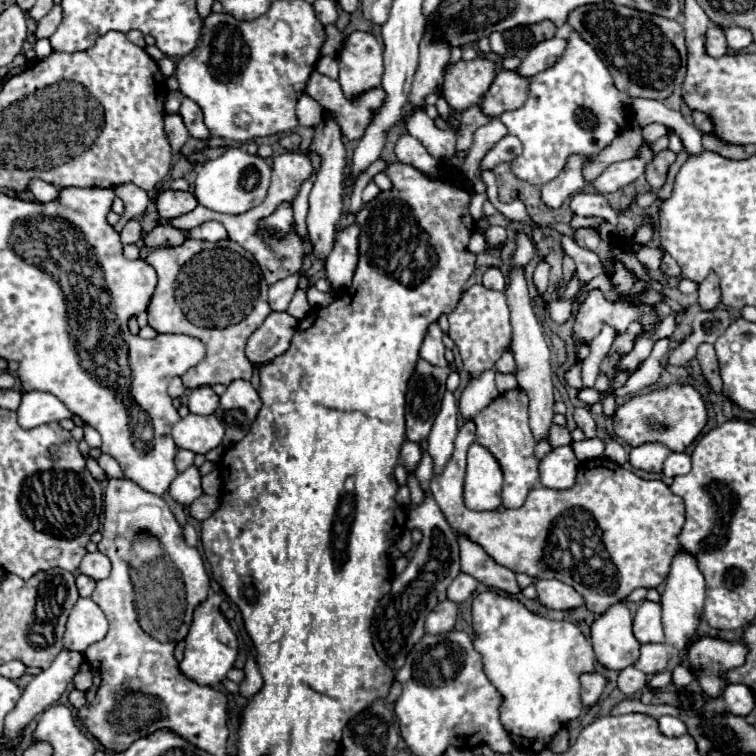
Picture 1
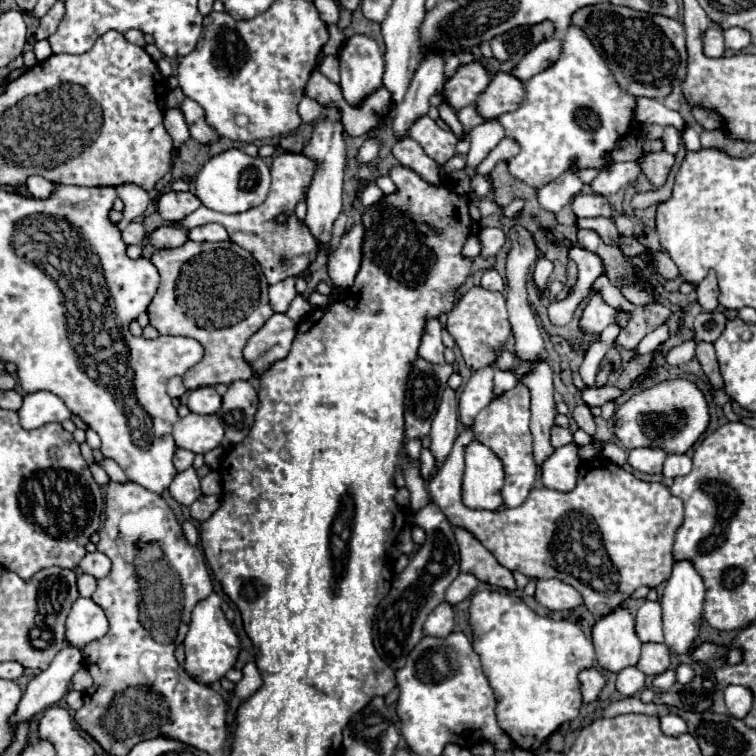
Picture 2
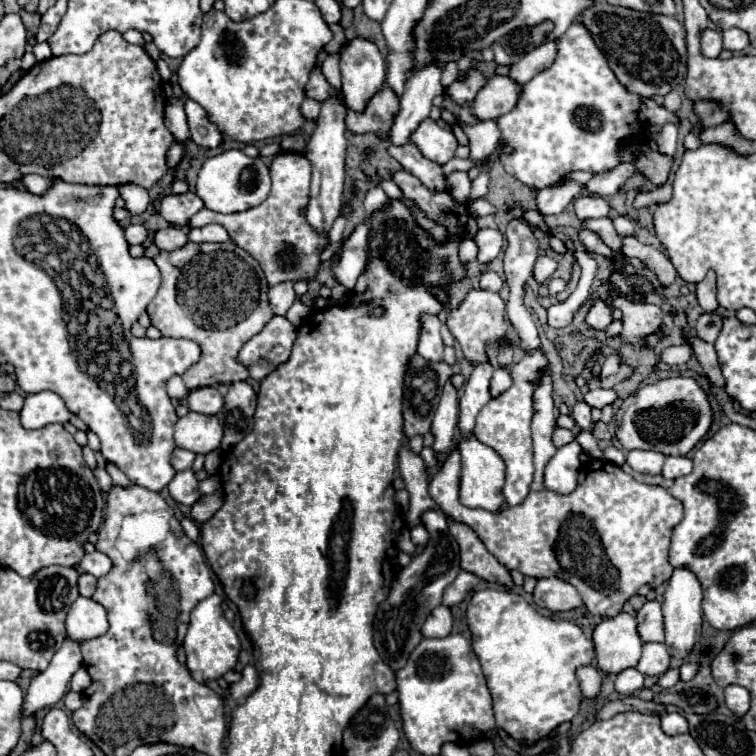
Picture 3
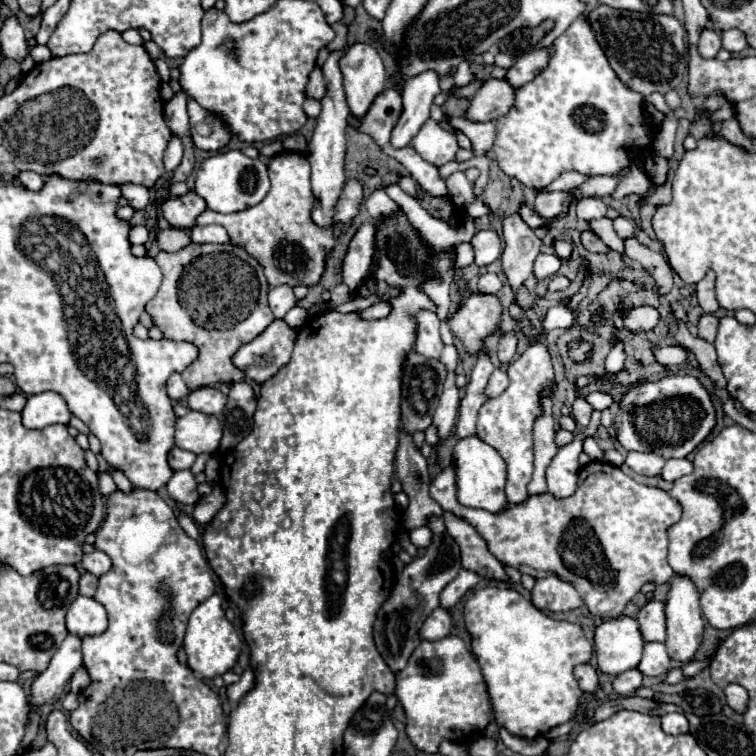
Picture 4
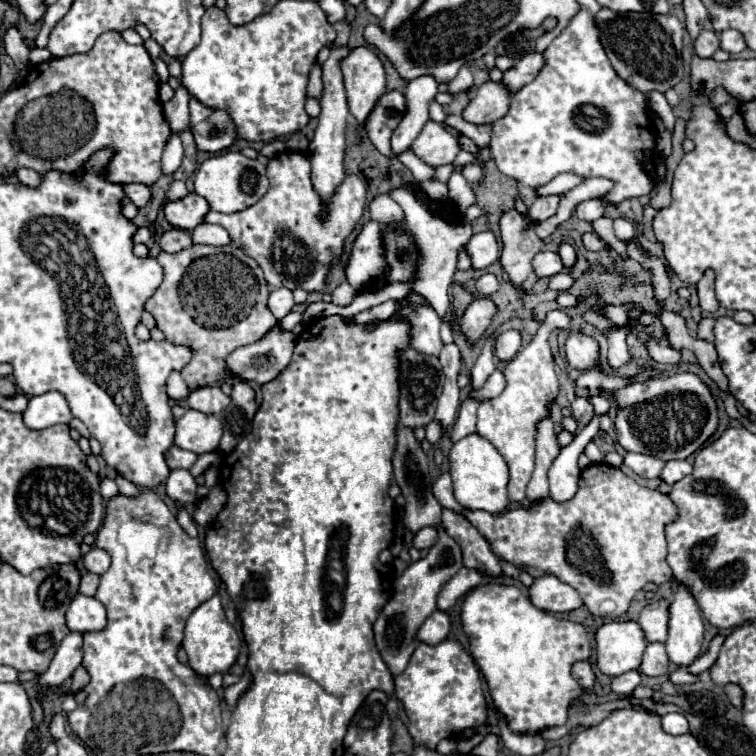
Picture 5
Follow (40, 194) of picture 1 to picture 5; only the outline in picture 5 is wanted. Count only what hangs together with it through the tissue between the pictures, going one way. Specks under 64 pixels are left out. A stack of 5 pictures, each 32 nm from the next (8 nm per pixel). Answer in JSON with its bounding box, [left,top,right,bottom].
[16,168,40,188]

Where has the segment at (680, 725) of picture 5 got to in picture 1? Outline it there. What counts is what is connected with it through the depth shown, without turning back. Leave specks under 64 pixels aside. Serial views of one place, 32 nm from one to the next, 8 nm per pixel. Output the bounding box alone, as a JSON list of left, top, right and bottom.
[658,716,686,736]

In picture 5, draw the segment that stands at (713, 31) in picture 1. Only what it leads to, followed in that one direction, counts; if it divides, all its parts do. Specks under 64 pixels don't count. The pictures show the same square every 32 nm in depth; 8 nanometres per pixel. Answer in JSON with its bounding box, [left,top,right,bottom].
[692,30,720,58]

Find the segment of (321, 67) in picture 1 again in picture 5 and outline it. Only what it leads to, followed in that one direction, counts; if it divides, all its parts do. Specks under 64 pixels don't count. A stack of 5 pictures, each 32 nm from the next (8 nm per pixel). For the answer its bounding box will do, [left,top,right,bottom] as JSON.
[310,46,348,198]

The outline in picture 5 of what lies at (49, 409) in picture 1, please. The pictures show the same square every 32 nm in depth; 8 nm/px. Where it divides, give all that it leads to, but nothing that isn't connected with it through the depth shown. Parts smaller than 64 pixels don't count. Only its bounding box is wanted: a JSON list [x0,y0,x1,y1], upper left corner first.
[24,392,72,430]

